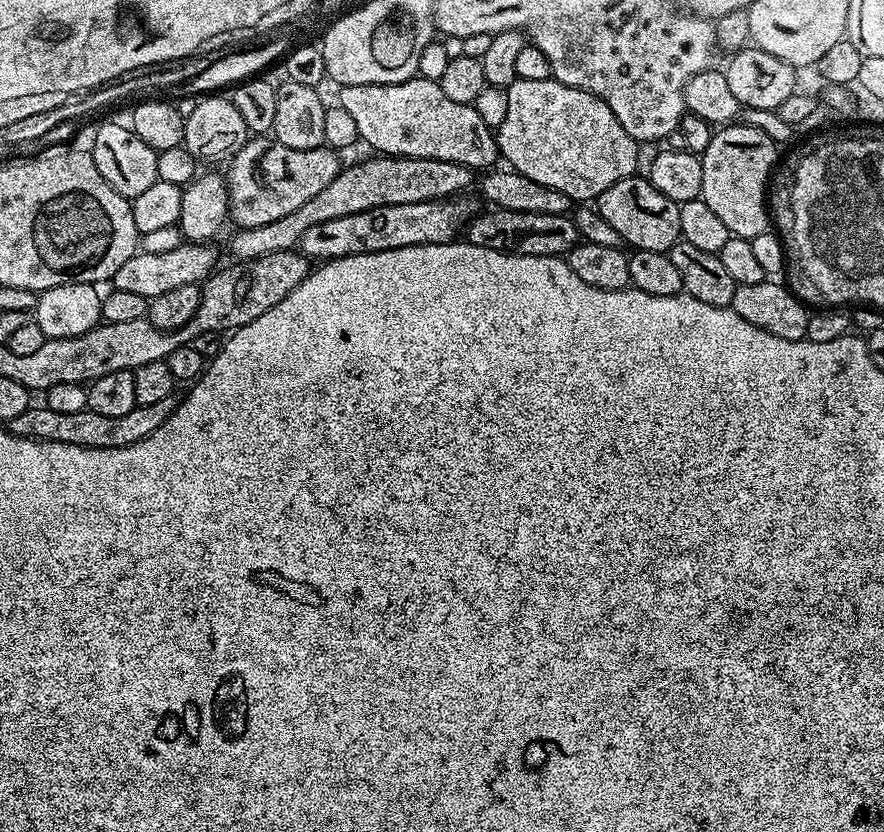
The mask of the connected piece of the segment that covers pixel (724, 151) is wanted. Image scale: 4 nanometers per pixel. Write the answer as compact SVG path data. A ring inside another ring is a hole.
M733 122L719 130L713 131L710 146L700 156L702 162L702 190L700 196L718 214L719 220L726 226L729 234L741 236L747 240L754 239L758 234L769 231L768 204L764 201L764 191L768 188L768 175L772 172L772 163L776 160L778 146L762 130L749 128L747 124Z

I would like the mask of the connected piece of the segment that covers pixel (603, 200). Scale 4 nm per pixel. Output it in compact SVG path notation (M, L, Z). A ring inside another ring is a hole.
M643 175L627 176L614 182L610 190L599 196L598 207L602 218L606 218L606 222L610 222L610 226L622 234L625 245L633 249L667 252L681 239L680 205L666 198L666 194L658 194L658 190L654 190Z

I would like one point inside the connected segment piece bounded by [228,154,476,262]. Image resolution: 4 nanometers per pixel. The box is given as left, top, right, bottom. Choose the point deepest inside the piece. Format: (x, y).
(382, 180)

